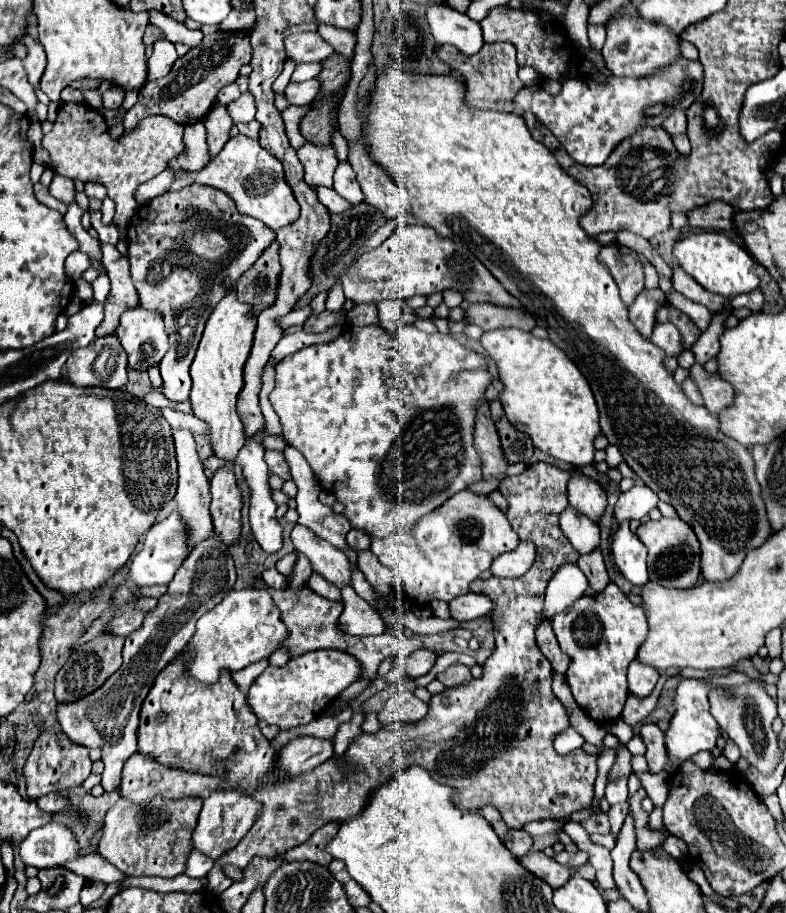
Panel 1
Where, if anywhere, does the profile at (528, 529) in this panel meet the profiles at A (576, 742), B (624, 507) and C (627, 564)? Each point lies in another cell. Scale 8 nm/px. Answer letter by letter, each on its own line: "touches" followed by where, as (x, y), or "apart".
A: touches (556, 750)
B: apart
C: apart

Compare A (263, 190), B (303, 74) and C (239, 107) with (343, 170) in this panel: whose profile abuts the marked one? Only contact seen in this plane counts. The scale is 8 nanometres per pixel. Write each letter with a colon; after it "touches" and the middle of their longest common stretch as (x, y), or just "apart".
A: apart
B: apart
C: apart

